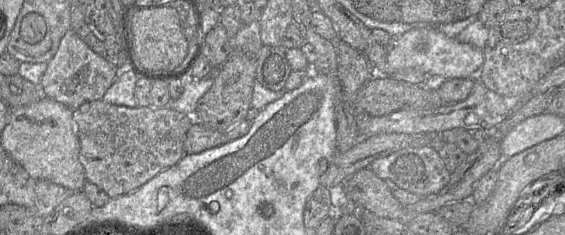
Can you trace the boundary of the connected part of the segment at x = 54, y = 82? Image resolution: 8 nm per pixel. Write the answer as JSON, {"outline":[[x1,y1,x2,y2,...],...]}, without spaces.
{"outline":[[73,30,62,37,57,52,47,63,39,84,43,96,76,109,85,102,101,100,120,73,120,68,95,53]]}

